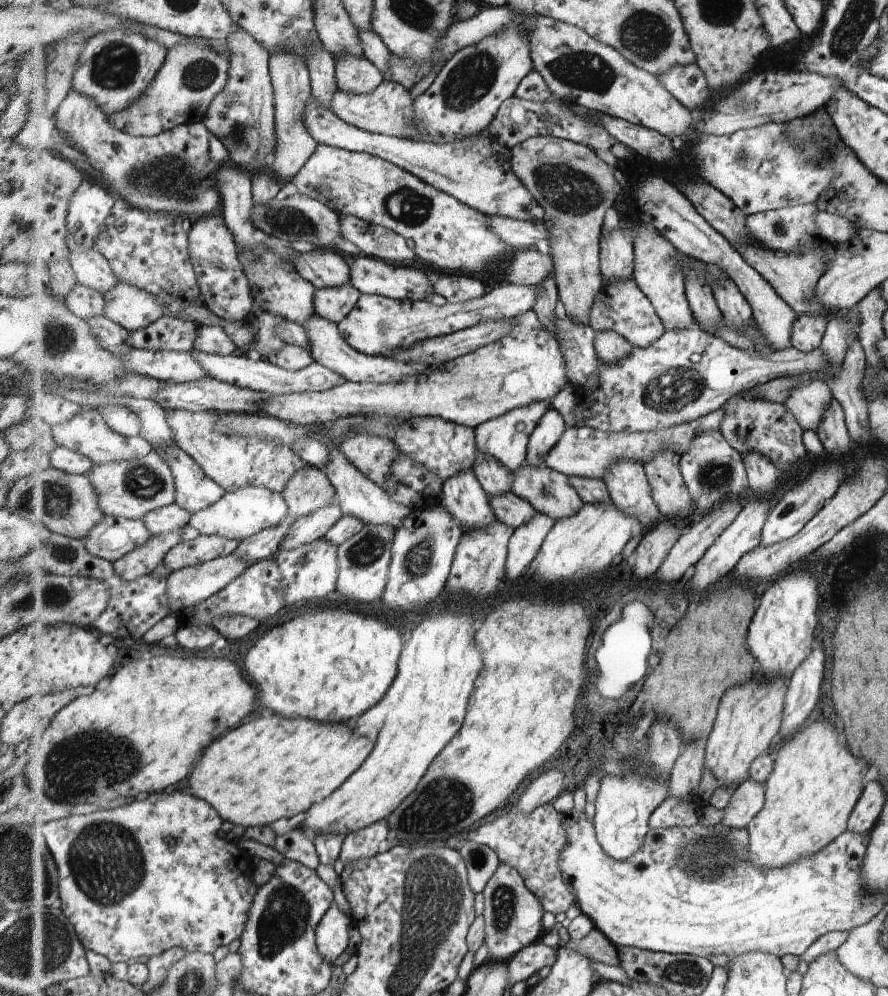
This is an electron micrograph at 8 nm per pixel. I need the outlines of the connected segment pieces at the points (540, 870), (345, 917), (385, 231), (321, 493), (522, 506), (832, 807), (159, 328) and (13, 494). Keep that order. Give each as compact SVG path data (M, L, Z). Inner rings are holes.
M545 804L530 813L508 810L504 815L483 822L465 835L468 840L477 840L496 850L501 862L517 867L524 875L528 887L541 899L546 912L566 914L576 903L576 896L569 890L561 873L560 858L569 838L563 826L563 815L556 810L554 804Z
M336 903L321 919L316 930L317 944L324 959L332 964L351 946L349 930L354 926L351 913L345 913Z
M342 214L340 218L344 239L358 247L362 255L381 257L390 263L403 266L411 266L413 264L419 266L421 264L415 250L409 249L407 247L407 242L405 242L405 238L395 233L393 230L385 226L370 224L367 220L357 218L357 216L345 216L345 214Z
M307 465L285 486L283 496L291 514L303 518L325 510L337 501L336 491L325 472Z
M513 492L503 494L503 496L489 496L489 500L491 500L497 519L515 529L531 522L539 514L531 502L523 500Z
M813 719L779 749L773 773L765 783L765 806L747 828L749 858L755 866L765 866L765 870L778 871L797 864L803 858L821 853L821 850L847 831L849 818L856 810L859 798L863 796L869 762L851 754L843 730L839 730L835 724L829 720L811 722Z
M164 317L149 328L131 333L129 342L137 349L193 353L199 336L198 327L192 321Z
M50 467L47 471L35 471L19 478L7 490L6 510L20 518L47 518L52 533L75 539L84 539L105 518L101 510L97 488L88 475L75 475Z

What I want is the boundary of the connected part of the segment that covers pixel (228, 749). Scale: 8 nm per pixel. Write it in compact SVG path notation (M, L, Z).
M271 714L253 722L243 724L237 730L231 730L227 738L209 746L197 770L191 774L193 793L210 802L224 820L233 824L248 826L269 826L281 818L293 818L301 812L307 812L313 804L329 798L339 786L343 786L349 776L353 776L365 758L373 752L379 728L373 728L369 734L359 736L349 722L317 722L313 718L285 718Z

